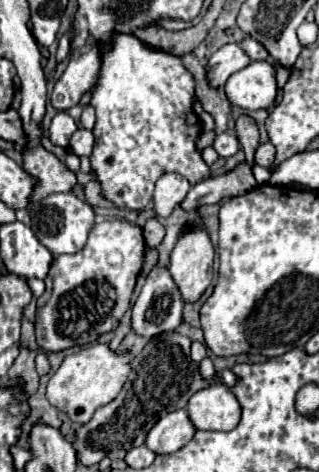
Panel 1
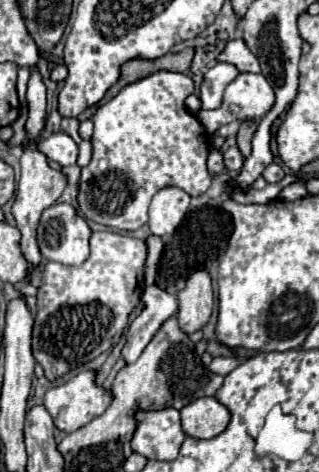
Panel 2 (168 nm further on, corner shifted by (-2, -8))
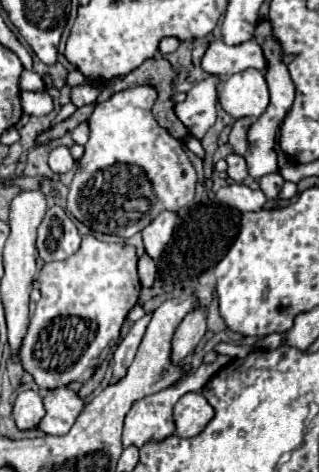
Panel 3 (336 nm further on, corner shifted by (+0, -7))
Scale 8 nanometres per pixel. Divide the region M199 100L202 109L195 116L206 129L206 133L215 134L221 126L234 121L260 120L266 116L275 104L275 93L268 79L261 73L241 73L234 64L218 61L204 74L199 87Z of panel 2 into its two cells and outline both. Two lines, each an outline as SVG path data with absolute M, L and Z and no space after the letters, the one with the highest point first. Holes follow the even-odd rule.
M218 61L211 66L204 74L201 87L199 87L199 100L202 102L202 109L219 108L226 86L240 74L240 70L228 62Z
M243 72L226 86L223 92L223 101L219 108L212 110L201 109L198 113L195 113L195 116L198 117L198 121L206 129L206 133L212 135L221 126L225 126L236 120L239 120L240 123L246 120L260 120L270 112L274 104L275 93L268 79L261 73Z

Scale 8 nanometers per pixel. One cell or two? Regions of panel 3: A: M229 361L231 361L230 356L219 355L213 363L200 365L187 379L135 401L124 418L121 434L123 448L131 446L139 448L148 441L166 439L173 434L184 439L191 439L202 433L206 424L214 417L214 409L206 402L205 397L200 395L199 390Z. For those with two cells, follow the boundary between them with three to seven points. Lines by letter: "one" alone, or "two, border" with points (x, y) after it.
A: two, border (198, 392), (186, 392), (173, 405), (172, 419), (175, 433)

